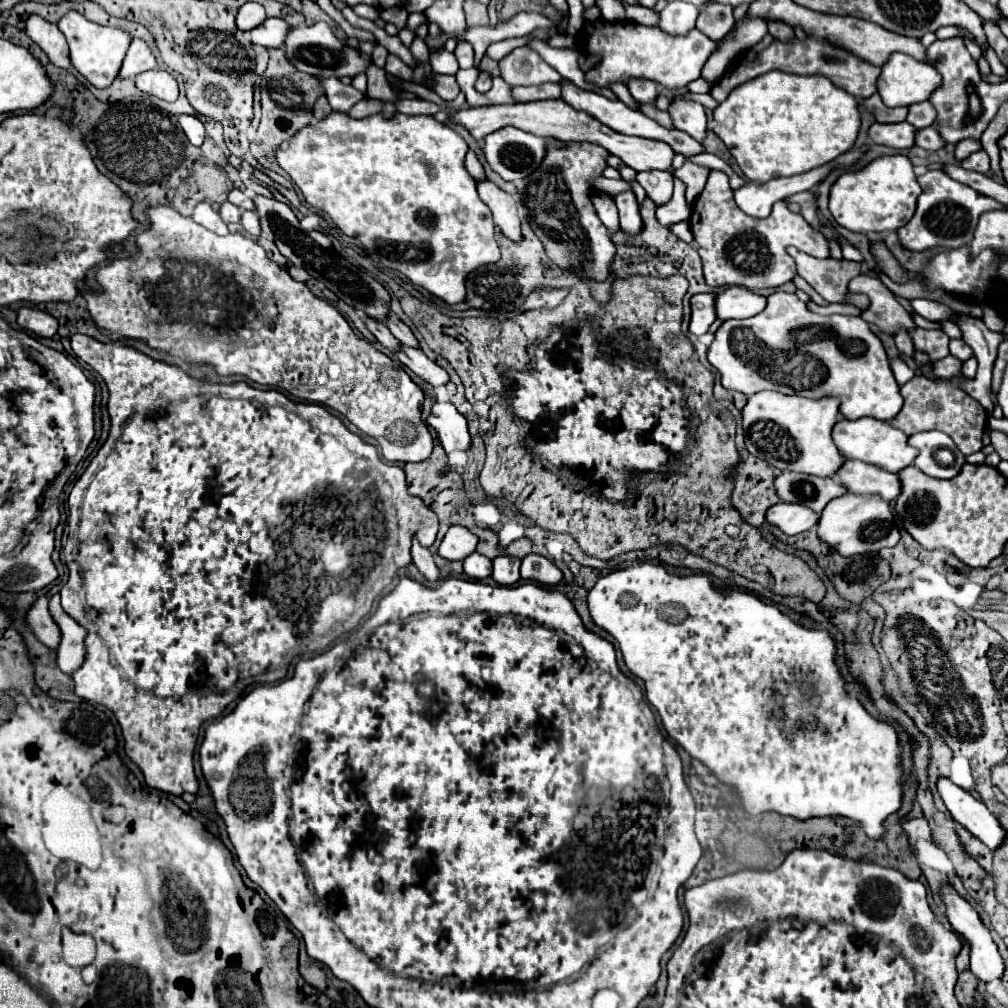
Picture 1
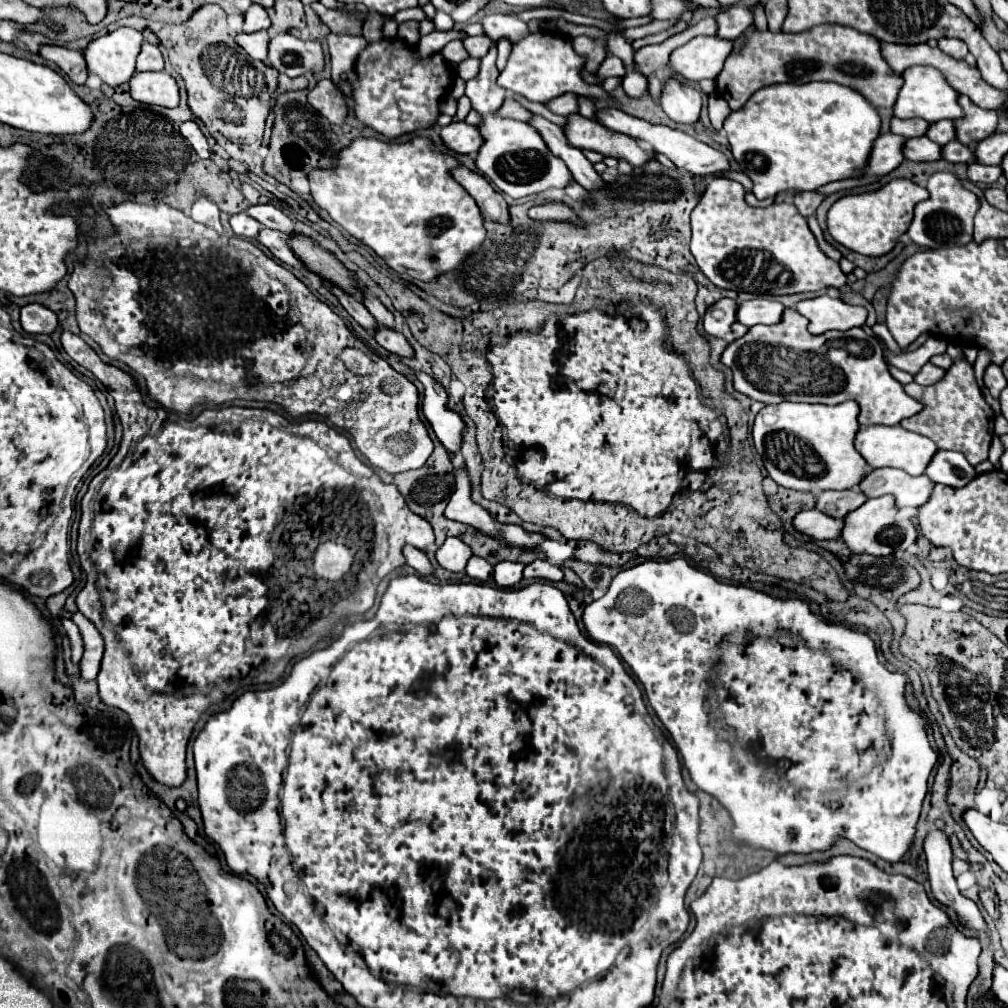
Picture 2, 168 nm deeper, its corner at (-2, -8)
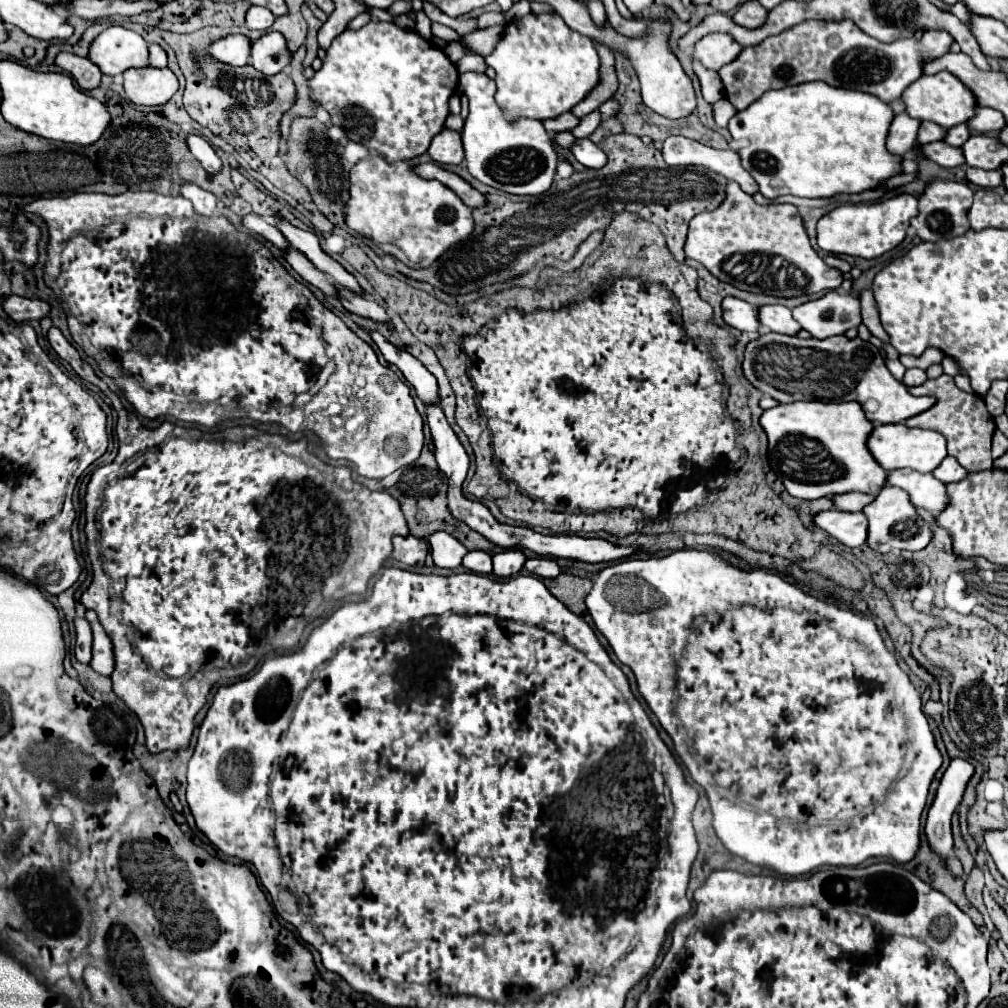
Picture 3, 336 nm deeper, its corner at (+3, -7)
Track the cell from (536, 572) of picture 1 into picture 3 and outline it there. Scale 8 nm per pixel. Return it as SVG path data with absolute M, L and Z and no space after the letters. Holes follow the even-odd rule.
M547 557L527 559L525 569L533 575L539 575L539 577L557 577L561 573L561 567L553 559L547 559Z

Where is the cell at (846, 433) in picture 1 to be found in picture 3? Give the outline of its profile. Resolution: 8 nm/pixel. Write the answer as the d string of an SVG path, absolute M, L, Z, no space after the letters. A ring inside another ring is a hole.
M905 423L877 425L867 439L867 449L871 451L875 461L887 471L907 467L919 473L931 473L947 455L945 437L941 433L927 431L927 429L909 429Z

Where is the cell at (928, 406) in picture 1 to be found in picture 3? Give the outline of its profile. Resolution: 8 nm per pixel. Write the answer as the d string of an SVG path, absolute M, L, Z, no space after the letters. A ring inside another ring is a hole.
M941 375L937 379L927 379L919 387L907 387L911 395L931 395L935 397L935 407L927 409L925 413L919 413L915 417L909 417L905 421L907 427L919 427L919 429L931 429L941 433L947 439L947 451L957 457L957 461L969 469L969 471L983 471L993 467L993 457L991 457L991 437L995 431L995 421L991 419L983 397L975 393L965 393L961 391L953 377Z

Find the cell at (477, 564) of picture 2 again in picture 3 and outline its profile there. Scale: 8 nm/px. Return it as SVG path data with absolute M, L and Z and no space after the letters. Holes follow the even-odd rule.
M469 551L463 557L463 567L479 575L491 575L491 555L485 551Z

